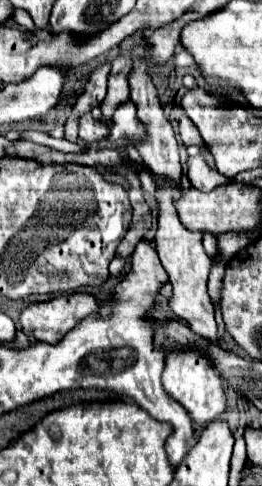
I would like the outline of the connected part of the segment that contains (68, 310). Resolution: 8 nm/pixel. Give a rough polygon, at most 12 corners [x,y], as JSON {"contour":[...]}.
{"contour":[[87,292],[33,302],[19,316],[31,338],[57,344],[101,302]]}

